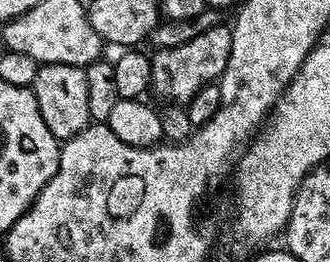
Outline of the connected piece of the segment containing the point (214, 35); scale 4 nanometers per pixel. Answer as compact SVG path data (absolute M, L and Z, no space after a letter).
M220 24L177 47L158 49L151 58L153 62L149 85L152 93L166 94L173 101L170 103L185 104L199 87L216 83L221 73L227 68L227 56L231 52L232 35L233 31L228 25Z

